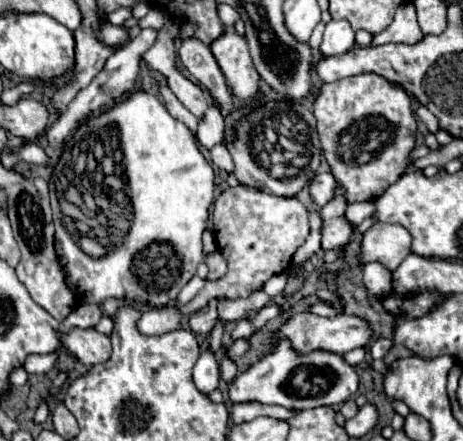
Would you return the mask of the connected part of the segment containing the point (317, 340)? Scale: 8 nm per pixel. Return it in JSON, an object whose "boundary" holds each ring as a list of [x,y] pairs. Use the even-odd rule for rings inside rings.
{"boundary":[[[300,313],[300,315],[294,315],[286,325],[280,327],[278,337],[290,339],[294,349],[298,349],[298,353],[326,349],[326,351],[334,351],[334,353],[344,355],[356,347],[366,347],[372,341],[372,333],[374,333],[374,329],[370,327],[370,323],[364,321],[362,317],[356,317],[356,315],[342,313],[342,315],[328,319],[328,317],[318,317],[314,313]]]}

